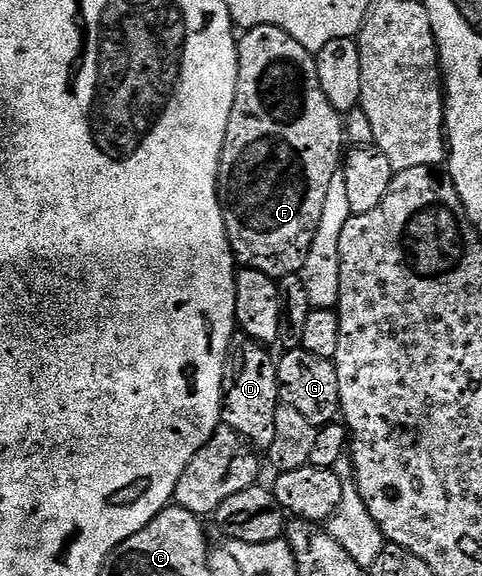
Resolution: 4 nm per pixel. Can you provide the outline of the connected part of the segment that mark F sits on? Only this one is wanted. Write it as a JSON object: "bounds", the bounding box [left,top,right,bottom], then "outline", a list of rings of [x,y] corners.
{"bounds":[220,25,344,281],"outline":[[[274,25],[249,27],[239,36],[236,48],[238,85],[220,158],[220,208],[237,264],[279,281],[287,275],[299,275],[306,265],[330,181],[342,167],[344,119],[322,93],[316,55],[298,45],[290,33]]]}

